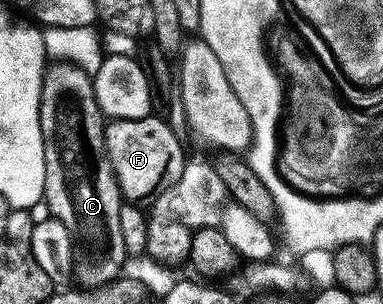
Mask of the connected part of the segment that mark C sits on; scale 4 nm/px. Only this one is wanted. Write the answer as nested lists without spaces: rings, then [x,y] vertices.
[[[55,61],[45,67],[39,104],[47,178],[45,197],[51,215],[68,228],[74,241],[72,274],[83,287],[113,282],[128,261],[124,235],[120,233],[120,208],[124,204],[114,170],[106,156],[104,115],[98,106],[91,75],[79,66]]]

